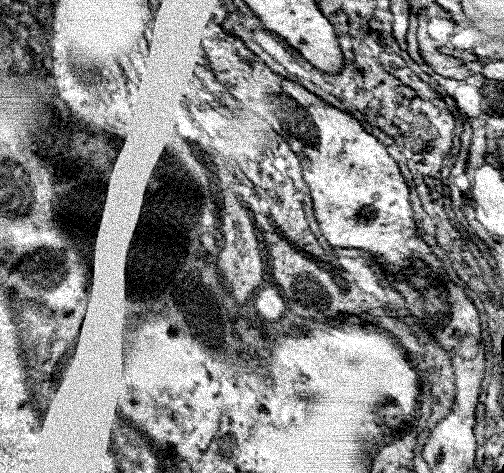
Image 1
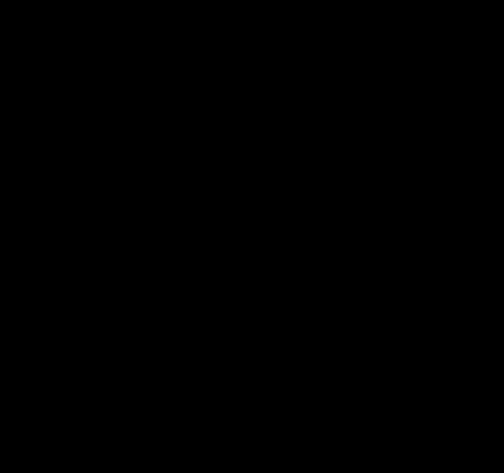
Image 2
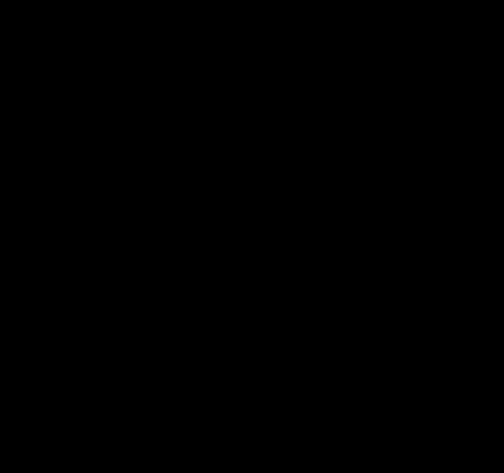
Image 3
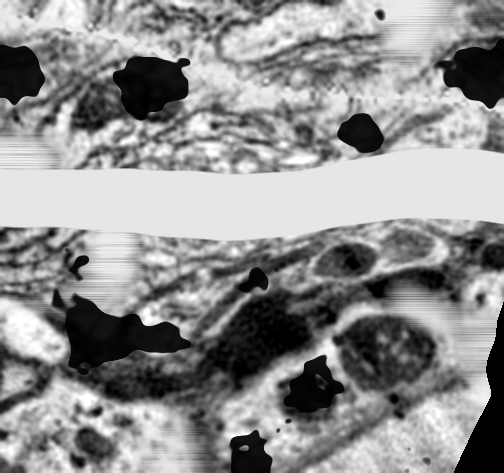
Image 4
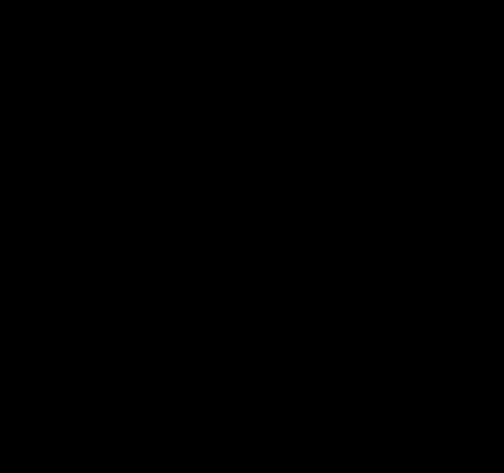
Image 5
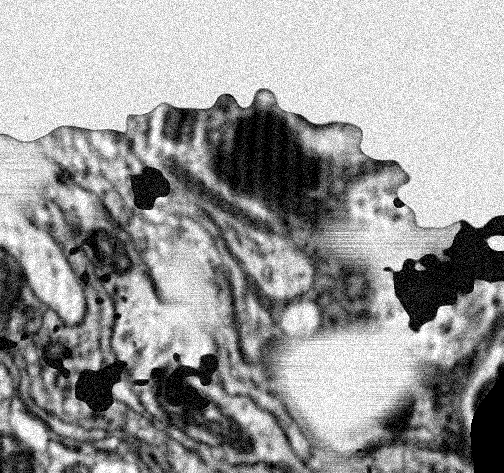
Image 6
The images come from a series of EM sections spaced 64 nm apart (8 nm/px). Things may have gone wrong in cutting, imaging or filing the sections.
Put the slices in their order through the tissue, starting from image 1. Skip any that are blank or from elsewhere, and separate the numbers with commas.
1, 6, 4

